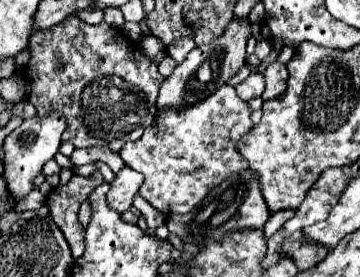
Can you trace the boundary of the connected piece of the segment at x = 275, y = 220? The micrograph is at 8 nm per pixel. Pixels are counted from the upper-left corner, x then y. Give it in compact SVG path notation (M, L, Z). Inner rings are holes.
M285 209L285 211L281 211L281 213L273 213L271 217L269 217L269 221L265 223L265 227L263 227L263 233L265 233L265 237L269 239L269 237L273 237L279 229L281 229L281 225L287 221L287 219L291 219L293 217L293 209Z

